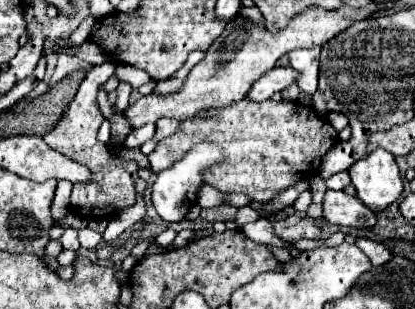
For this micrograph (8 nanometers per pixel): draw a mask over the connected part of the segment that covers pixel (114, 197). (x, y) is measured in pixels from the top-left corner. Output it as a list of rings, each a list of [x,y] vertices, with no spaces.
[[[111,61],[91,67],[91,71],[83,79],[75,99],[63,111],[63,117],[59,119],[55,129],[43,137],[45,143],[49,147],[53,147],[57,153],[61,153],[81,165],[87,165],[91,171],[93,181],[89,185],[81,185],[81,183],[73,185],[73,193],[71,193],[71,207],[75,207],[83,217],[99,217],[107,209],[111,209],[111,211],[127,209],[127,207],[135,205],[135,197],[137,197],[135,181],[139,179],[139,165],[135,161],[123,161],[123,159],[111,155],[109,147],[105,143],[97,141],[97,129],[105,117],[99,113],[95,97],[97,97],[101,83],[107,83],[107,79],[113,73],[115,73],[115,65]]]

